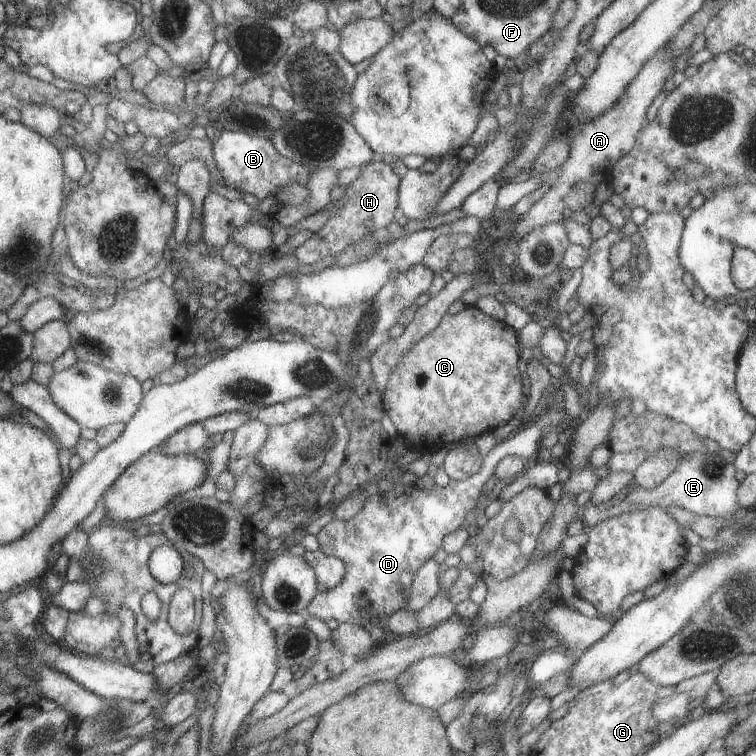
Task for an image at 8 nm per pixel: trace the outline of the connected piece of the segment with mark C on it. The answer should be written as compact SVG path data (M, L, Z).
M471 305L463 307L457 314L445 313L439 324L401 356L395 364L387 387L380 400L383 414L389 417L396 429L396 436L407 450L419 454L442 453L444 444L462 443L487 432L510 419L519 406L523 395L523 384L517 359L519 344L516 331L503 320L483 314Z

